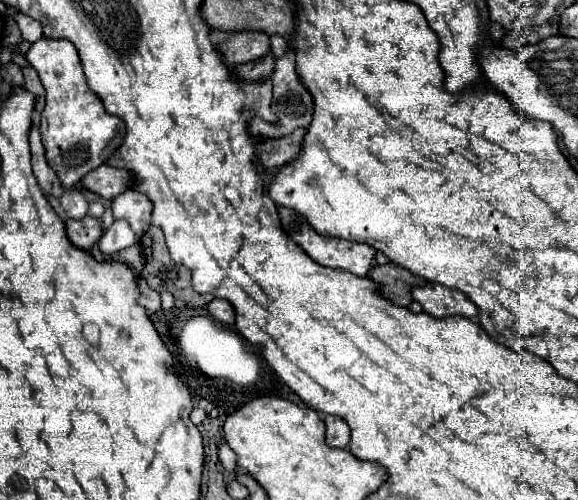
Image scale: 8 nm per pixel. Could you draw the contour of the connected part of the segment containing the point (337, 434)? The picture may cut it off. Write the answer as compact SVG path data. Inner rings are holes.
M327 416L325 418L327 426L327 444L333 448L345 448L349 446L349 426L343 418L339 416Z

